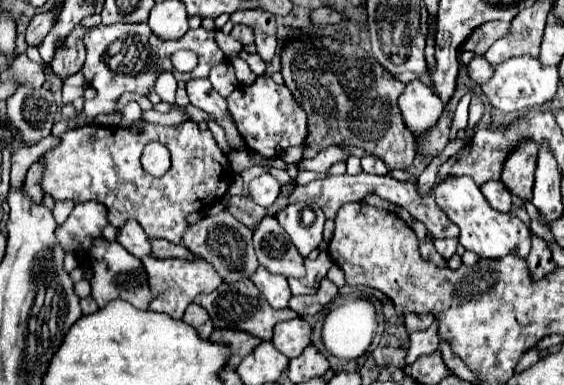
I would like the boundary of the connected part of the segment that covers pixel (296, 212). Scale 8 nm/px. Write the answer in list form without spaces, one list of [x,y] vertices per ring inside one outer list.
[[[296,203],[296,205],[290,205],[284,211],[280,211],[280,225],[288,233],[290,241],[296,245],[300,255],[308,257],[310,251],[322,243],[322,229],[324,229],[326,219],[324,219],[324,213],[320,211],[320,207],[312,207],[316,219],[312,225],[304,225],[300,219],[302,209],[304,209],[304,203]]]

